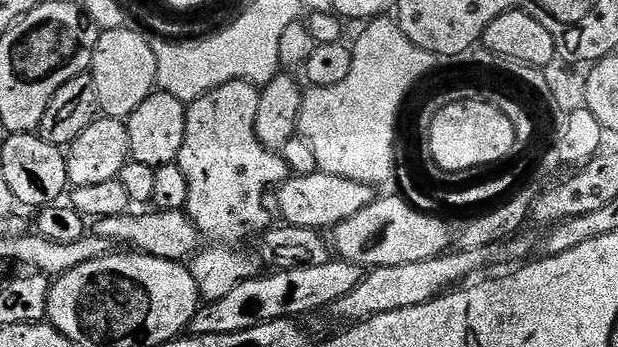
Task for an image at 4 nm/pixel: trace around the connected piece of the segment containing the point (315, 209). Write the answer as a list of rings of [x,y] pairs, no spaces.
[[[321,172],[289,177],[277,187],[277,194],[278,210],[282,213],[281,221],[285,225],[312,228],[319,232],[338,226],[344,220],[356,216],[376,199],[375,187],[348,180],[344,176],[332,176]]]

